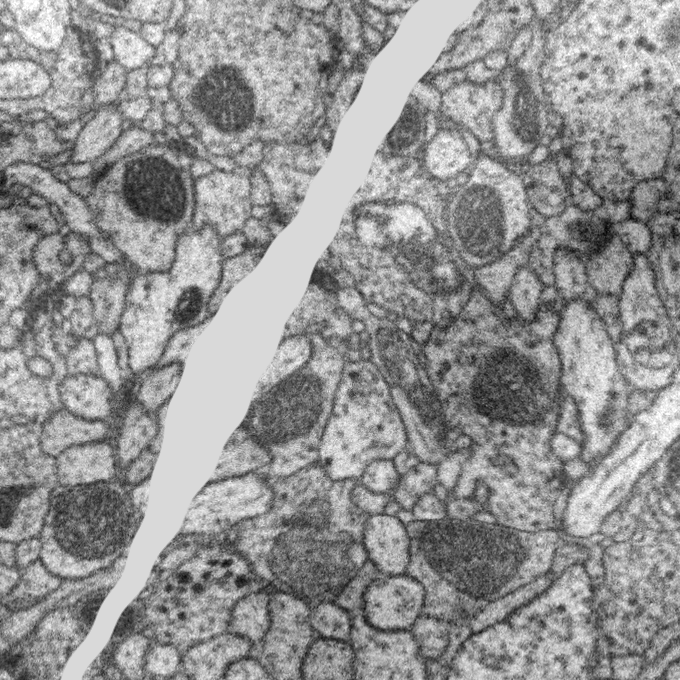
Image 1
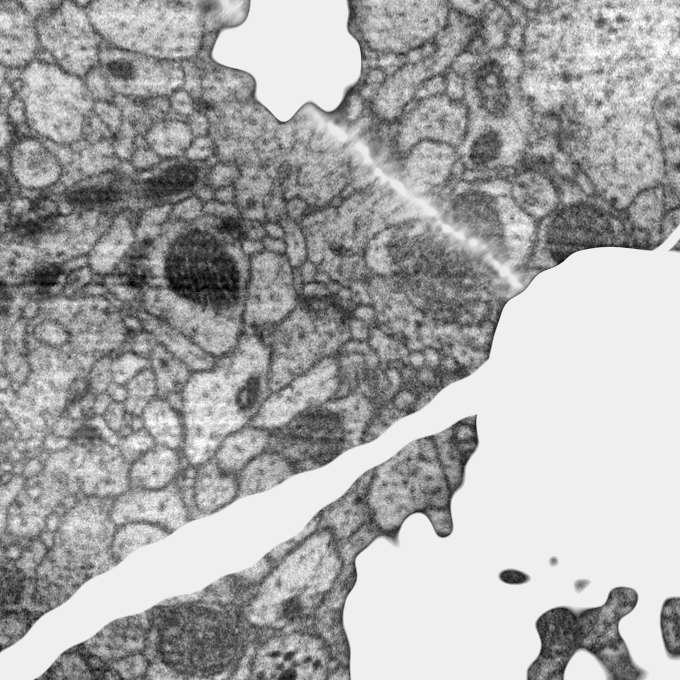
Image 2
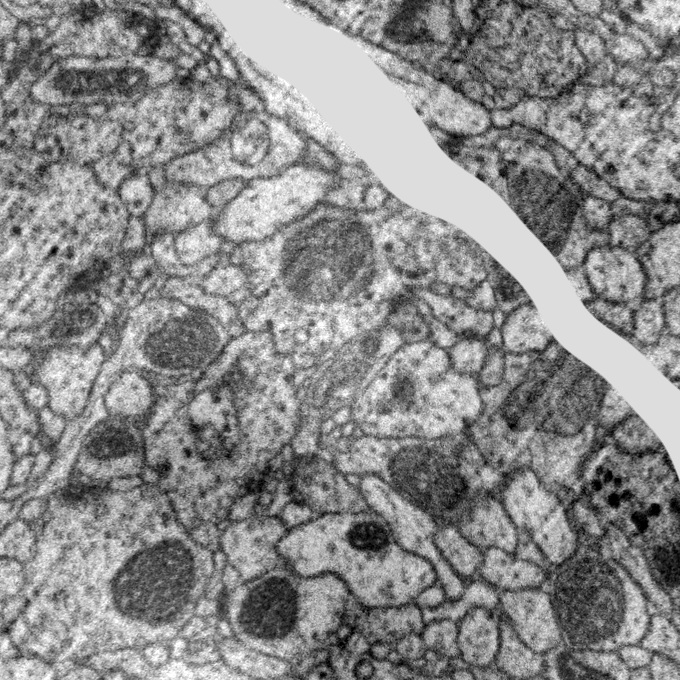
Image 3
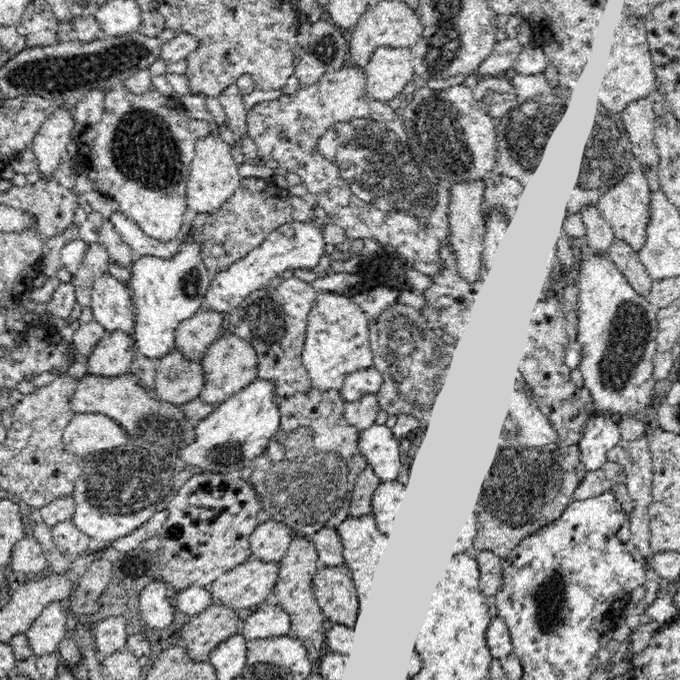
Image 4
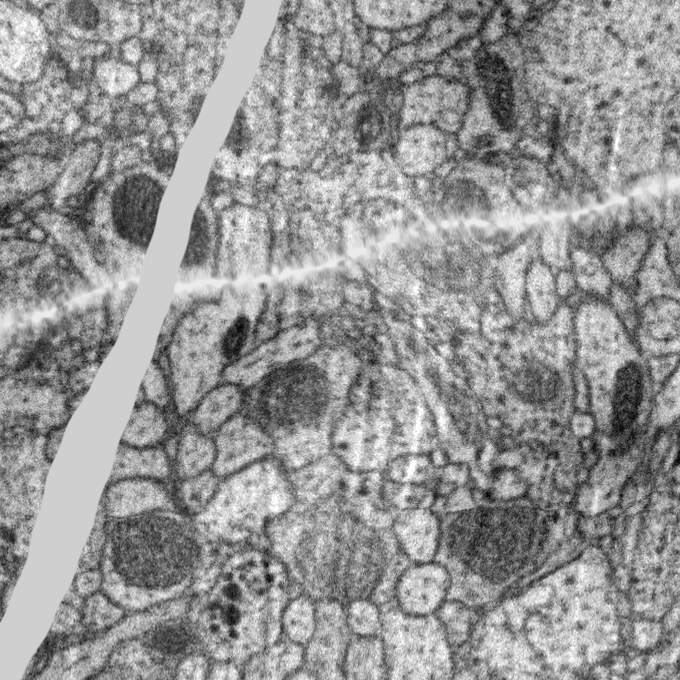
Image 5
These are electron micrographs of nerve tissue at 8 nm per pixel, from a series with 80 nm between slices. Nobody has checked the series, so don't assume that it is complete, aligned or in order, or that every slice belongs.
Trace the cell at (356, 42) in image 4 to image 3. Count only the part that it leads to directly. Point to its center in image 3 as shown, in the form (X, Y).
(69, 374)

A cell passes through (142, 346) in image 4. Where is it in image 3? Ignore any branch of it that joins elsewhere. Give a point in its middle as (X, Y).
(362, 549)

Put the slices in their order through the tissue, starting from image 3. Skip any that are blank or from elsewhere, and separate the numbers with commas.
3, 1, 5, 2, 4

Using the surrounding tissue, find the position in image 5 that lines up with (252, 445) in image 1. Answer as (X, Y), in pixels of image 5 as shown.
(244, 436)

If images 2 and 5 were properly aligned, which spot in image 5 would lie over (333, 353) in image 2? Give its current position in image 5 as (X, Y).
(326, 311)

